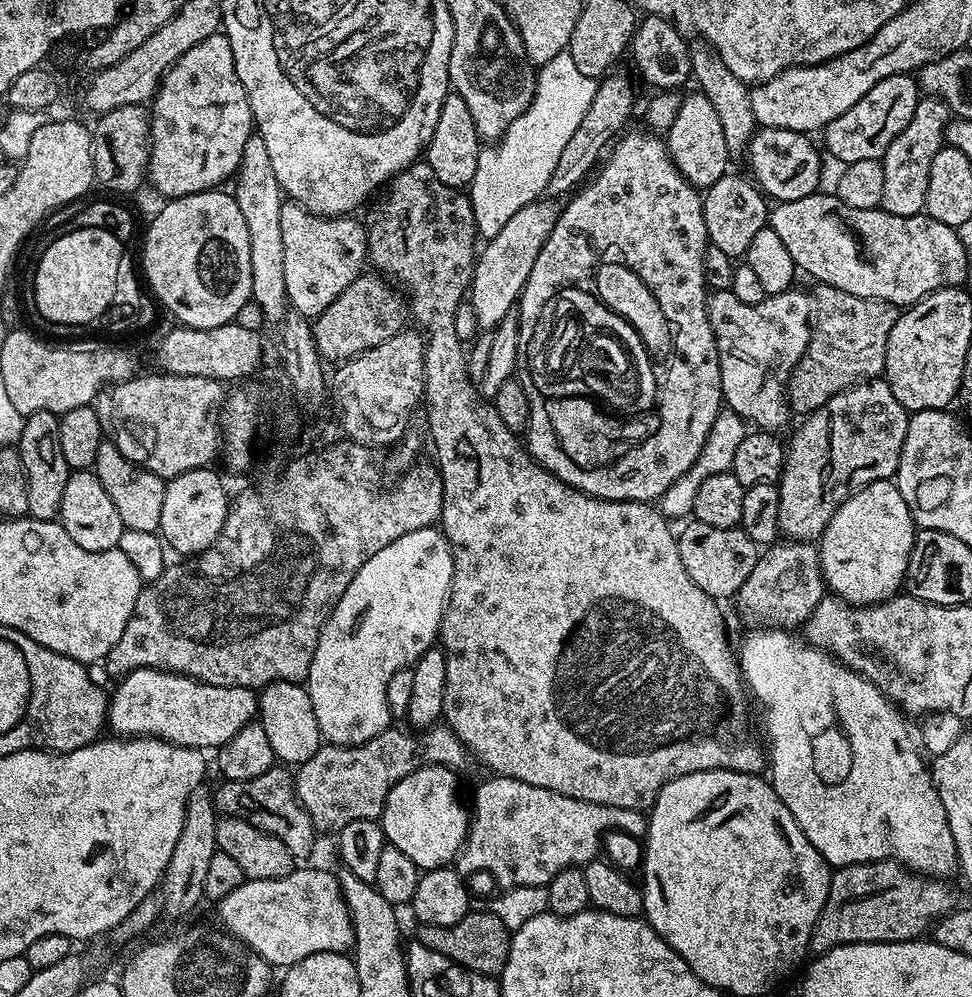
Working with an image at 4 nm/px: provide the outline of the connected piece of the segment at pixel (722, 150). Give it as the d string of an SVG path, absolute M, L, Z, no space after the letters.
M702 94L696 96L685 95L680 102L680 109L674 118L674 122L669 126L666 133L666 143L670 158L676 164L676 168L689 182L698 190L707 190L711 184L718 182L728 171L730 157L726 150L726 138L722 138L722 122L718 122L718 114L714 106L710 106L710 98Z

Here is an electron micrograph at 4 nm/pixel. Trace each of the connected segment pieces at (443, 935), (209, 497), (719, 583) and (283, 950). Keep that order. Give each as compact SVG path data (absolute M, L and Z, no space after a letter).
M470 910L462 918L462 922L454 922L454 926L420 924L417 929L415 939L419 944L442 954L445 961L462 966L466 970L496 978L506 966L510 933L502 918L498 918L493 912Z
M211 467L195 468L178 474L164 485L158 532L165 545L177 552L177 557L195 558L199 552L207 550L224 529L230 492L224 489L219 474L212 471Z
M693 519L691 523L685 526L684 533L682 531L679 533L676 542L682 566L686 566L686 574L690 574L694 586L701 588L707 596L735 597L742 582L750 578L750 570L754 570L761 549L750 538L750 534L746 534L739 526L735 528L706 526L706 522L698 519Z
M308 866L293 867L292 872L282 878L245 879L244 884L238 886L238 890L226 894L226 898L222 898L215 905L216 912L220 915L219 927L232 939L245 944L251 952L257 952L269 966L275 966L277 969L280 967L280 970L286 970L292 964L302 962L302 958L310 958L310 954L347 953L354 944L352 919L340 889L337 873L327 872L324 868L304 867Z

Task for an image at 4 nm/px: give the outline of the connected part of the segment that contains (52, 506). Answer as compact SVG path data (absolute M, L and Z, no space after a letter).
M35 412L24 417L18 447L26 470L28 516L33 520L56 520L60 515L62 493L66 490L70 469L62 456L59 422L60 416L54 412Z

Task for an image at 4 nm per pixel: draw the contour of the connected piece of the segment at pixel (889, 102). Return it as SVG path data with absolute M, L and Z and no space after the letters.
M911 75L886 78L878 82L878 86L874 86L874 90L866 94L866 98L858 98L858 102L854 102L854 106L850 106L846 114L838 114L838 118L834 118L834 122L823 129L823 147L826 152L828 147L829 154L834 159L841 160L841 165L844 166L854 162L880 160L886 154L890 142L894 142L894 138L898 138L902 130L906 130L906 122L914 118L914 110L920 99L921 89Z

